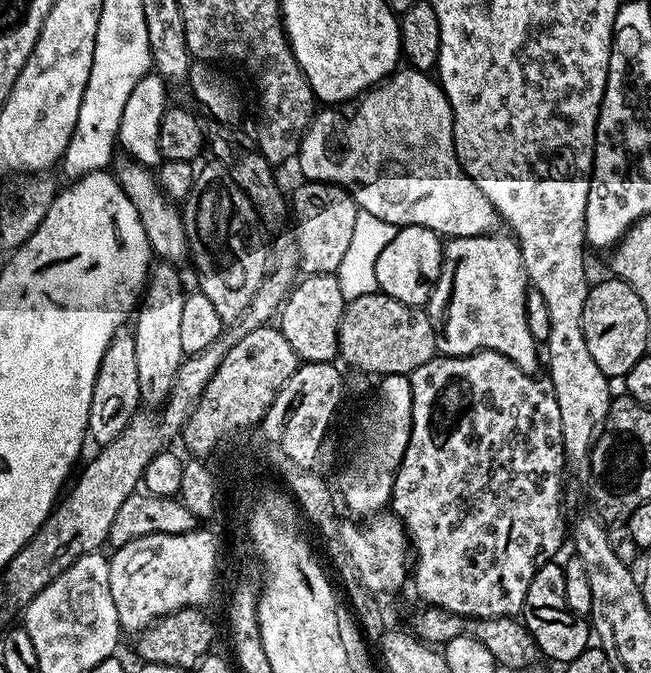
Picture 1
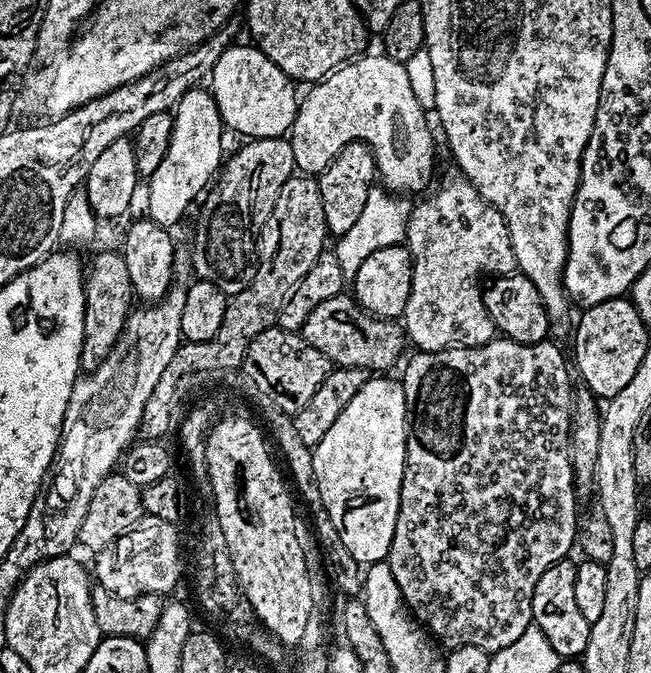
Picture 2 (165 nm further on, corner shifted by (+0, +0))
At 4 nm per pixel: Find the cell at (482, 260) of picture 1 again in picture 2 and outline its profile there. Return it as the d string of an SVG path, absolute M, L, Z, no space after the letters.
M451 171L441 178L441 188L437 192L429 191L423 197L425 200L417 208L415 205L408 214L406 247L412 254L412 289L404 307L402 327L411 343L416 343L415 347L422 352L441 352L447 348L477 348L490 343L497 331L484 305L480 275L483 272L511 274L517 271L508 227L502 214L498 214L498 210L494 210L490 202L483 200L463 172Z

